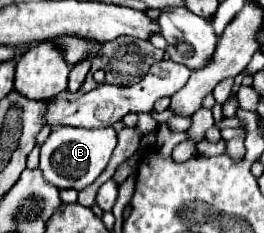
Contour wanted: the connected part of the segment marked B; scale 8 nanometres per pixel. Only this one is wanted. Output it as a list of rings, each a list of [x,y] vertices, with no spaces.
[[[61,126],[61,128],[53,130],[49,134],[49,138],[45,140],[45,144],[41,146],[39,170],[59,190],[63,190],[63,188],[83,190],[85,186],[93,184],[95,178],[105,170],[115,146],[117,146],[117,134],[111,126],[91,128],[91,130]]]

